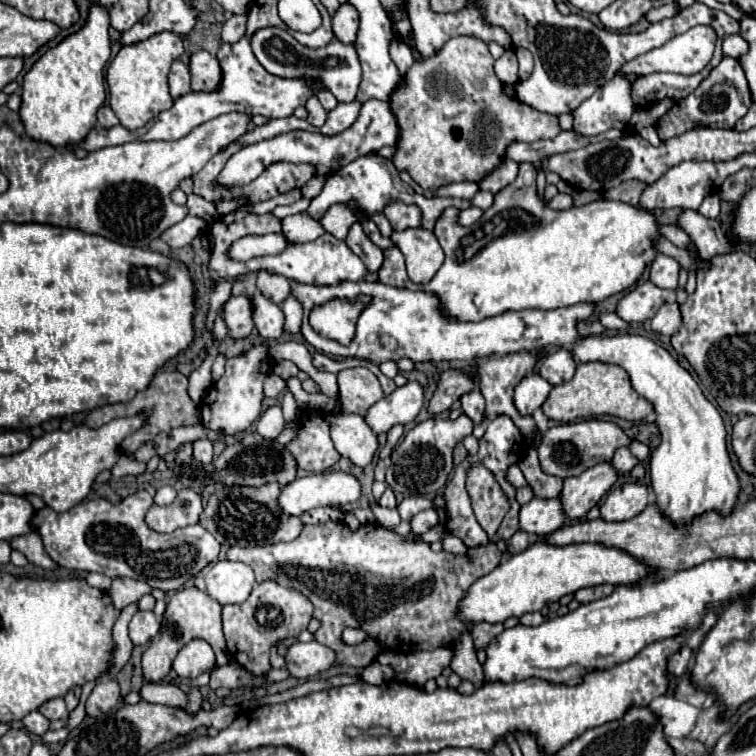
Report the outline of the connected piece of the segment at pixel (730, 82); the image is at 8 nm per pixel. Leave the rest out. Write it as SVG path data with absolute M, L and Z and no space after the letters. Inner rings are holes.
M723 56L723 60L709 72L709 76L699 84L699 88L693 94L689 94L685 100L681 100L681 104L675 104L665 116L659 118L655 126L659 138L661 140L675 138L699 124L707 128L735 128L735 122L747 114L753 102L751 94L739 94L741 88L747 88L747 80L745 74L741 72L739 62L731 56Z

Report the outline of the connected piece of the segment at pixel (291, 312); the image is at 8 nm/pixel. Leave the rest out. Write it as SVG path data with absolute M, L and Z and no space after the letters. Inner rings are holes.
M291 294L283 304L281 304L283 312L285 312L285 330L287 332L299 332L301 328L301 316L303 316L303 310L301 310L301 302Z

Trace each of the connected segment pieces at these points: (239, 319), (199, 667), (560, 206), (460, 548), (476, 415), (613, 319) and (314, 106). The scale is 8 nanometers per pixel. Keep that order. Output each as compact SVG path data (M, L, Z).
M233 296L225 306L225 322L235 338L245 338L253 330L253 298Z
M191 640L187 646L183 646L173 662L173 670L181 678L195 680L205 670L211 670L215 666L215 652L205 640Z
M557 194L553 200L549 200L549 206L557 210L569 210L573 208L573 198L569 194Z
M447 534L445 538L443 538L443 550L447 550L447 552L453 552L453 554L465 554L465 544L463 544L463 540L461 538L457 538L457 536L453 536L453 534Z
M479 390L461 396L461 408L463 414L469 416L475 424L481 424L485 420L485 398Z
M601 312L599 314L599 322L605 326L605 328L611 328L611 330L625 330L629 324L625 320L621 320L615 312Z
M311 96L311 98L307 100L305 108L309 110L309 118L307 118L307 122L311 122L315 128L321 128L321 126L325 124L325 120L327 120L327 112L325 112L323 106L319 104L317 96Z

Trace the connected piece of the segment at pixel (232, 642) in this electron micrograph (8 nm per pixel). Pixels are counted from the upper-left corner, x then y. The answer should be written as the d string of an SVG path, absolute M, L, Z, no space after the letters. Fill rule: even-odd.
M263 582L255 584L251 596L243 604L229 604L222 607L222 627L227 642L227 652L233 658L233 646L235 646L235 660L251 670L253 674L265 674L269 664L269 650L277 640L297 636L301 630L307 628L313 614L313 606L305 596L299 592L293 592L289 588L281 588L277 582ZM259 610L265 610L263 618L259 618Z

